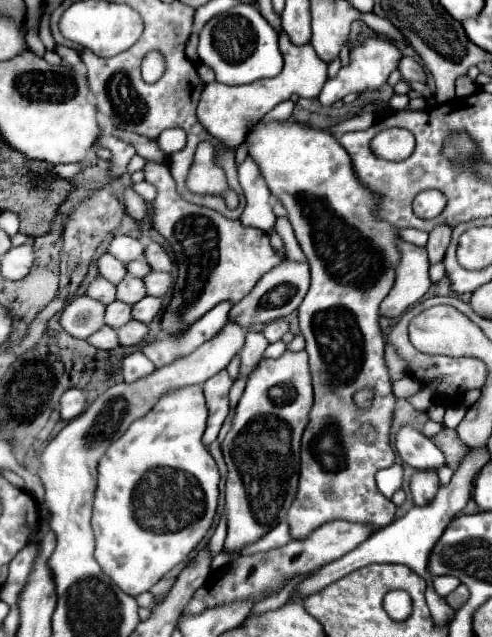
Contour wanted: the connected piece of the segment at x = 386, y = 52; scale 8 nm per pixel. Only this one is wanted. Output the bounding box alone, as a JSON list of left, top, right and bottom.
[319,35,403,107]

